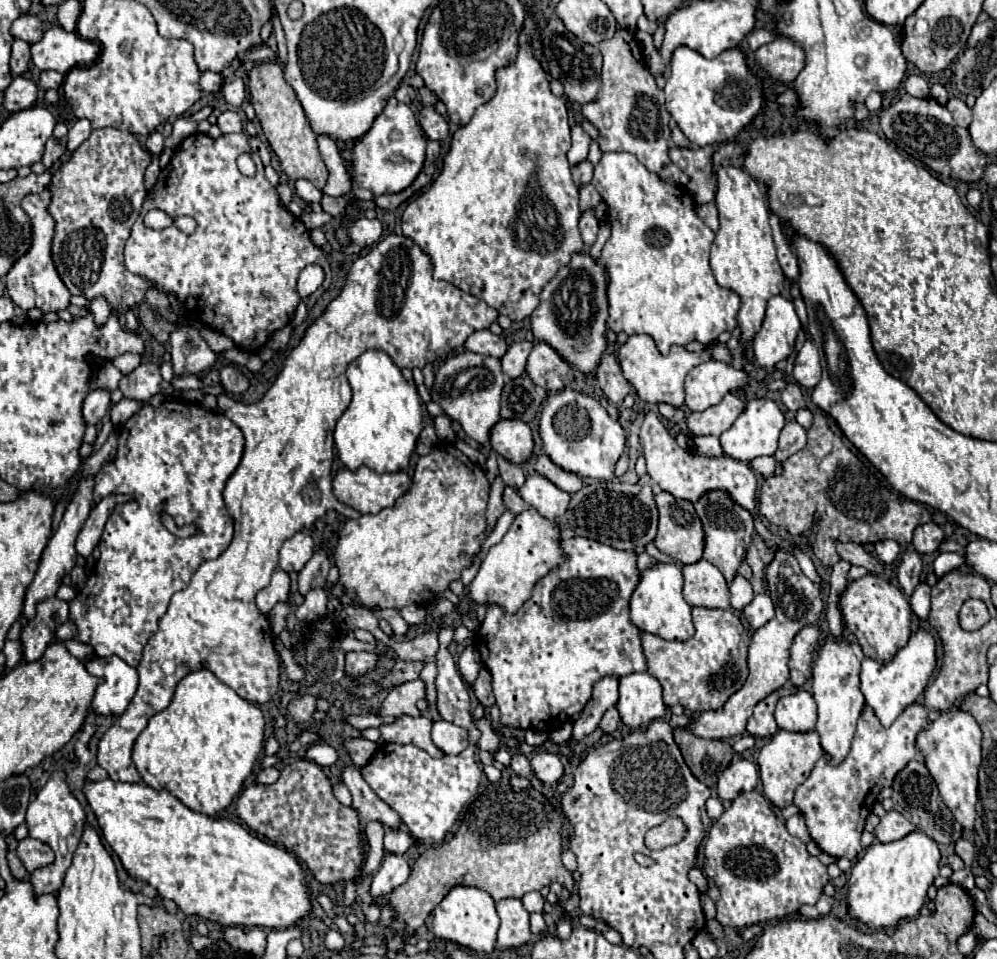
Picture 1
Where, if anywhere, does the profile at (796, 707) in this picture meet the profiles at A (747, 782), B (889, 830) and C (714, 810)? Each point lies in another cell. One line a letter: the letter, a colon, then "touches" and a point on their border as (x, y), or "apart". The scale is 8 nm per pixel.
A: apart
B: apart
C: apart

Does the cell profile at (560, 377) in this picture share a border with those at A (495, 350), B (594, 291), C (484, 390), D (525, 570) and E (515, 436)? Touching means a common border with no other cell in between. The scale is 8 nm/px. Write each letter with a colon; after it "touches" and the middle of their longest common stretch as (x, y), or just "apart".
A: apart
B: touches (558, 355)
C: apart
D: apart
E: apart

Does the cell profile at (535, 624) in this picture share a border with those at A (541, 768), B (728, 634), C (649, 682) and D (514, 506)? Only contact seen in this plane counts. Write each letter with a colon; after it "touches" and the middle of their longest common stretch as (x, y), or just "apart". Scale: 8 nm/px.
A: apart
B: touches (644, 651)
C: touches (631, 673)
D: apart

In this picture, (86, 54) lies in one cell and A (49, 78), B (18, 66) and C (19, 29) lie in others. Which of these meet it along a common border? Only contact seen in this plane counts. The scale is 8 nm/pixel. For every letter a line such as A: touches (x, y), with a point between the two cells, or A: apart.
A: touches (54, 70)
B: touches (30, 53)
C: touches (38, 39)

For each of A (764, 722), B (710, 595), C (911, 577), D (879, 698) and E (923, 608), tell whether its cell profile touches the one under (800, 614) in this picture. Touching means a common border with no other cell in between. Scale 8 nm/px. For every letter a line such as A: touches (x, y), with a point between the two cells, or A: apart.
A: touches (760, 701)
B: apart
C: apart
D: apart
E: apart

